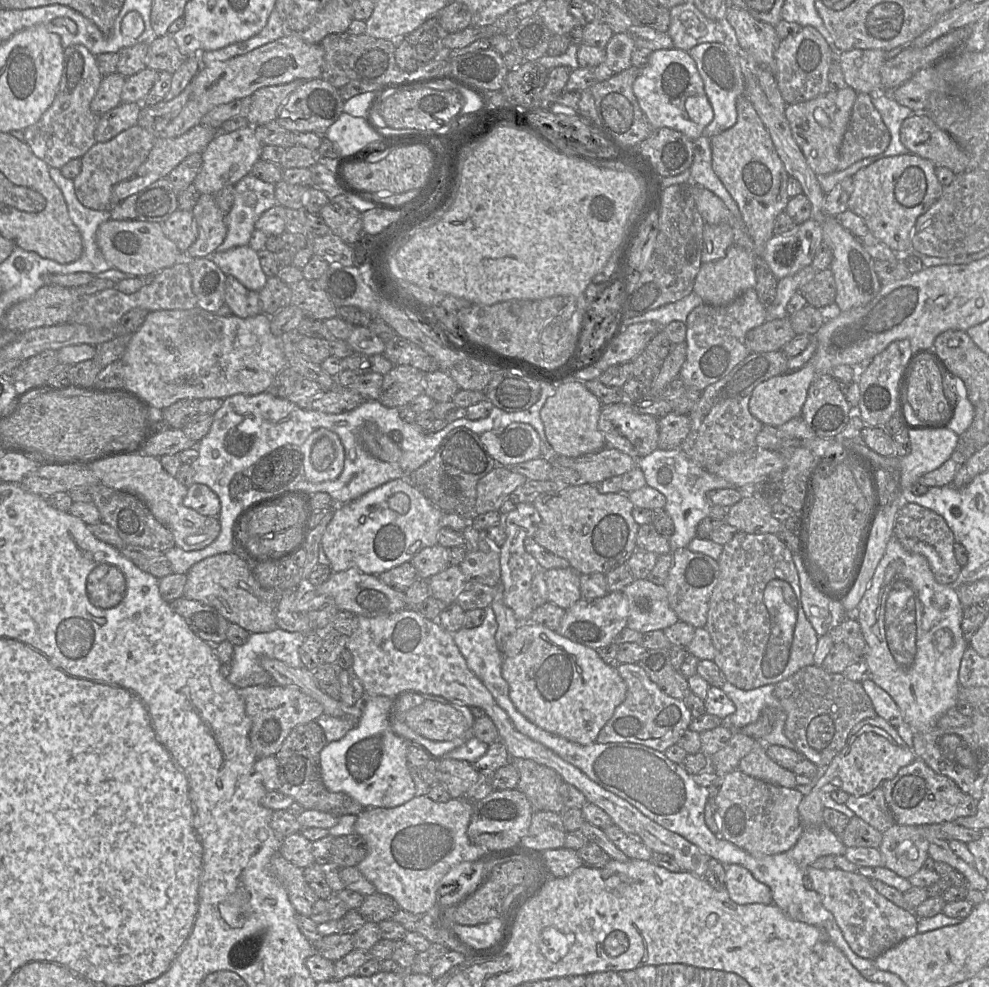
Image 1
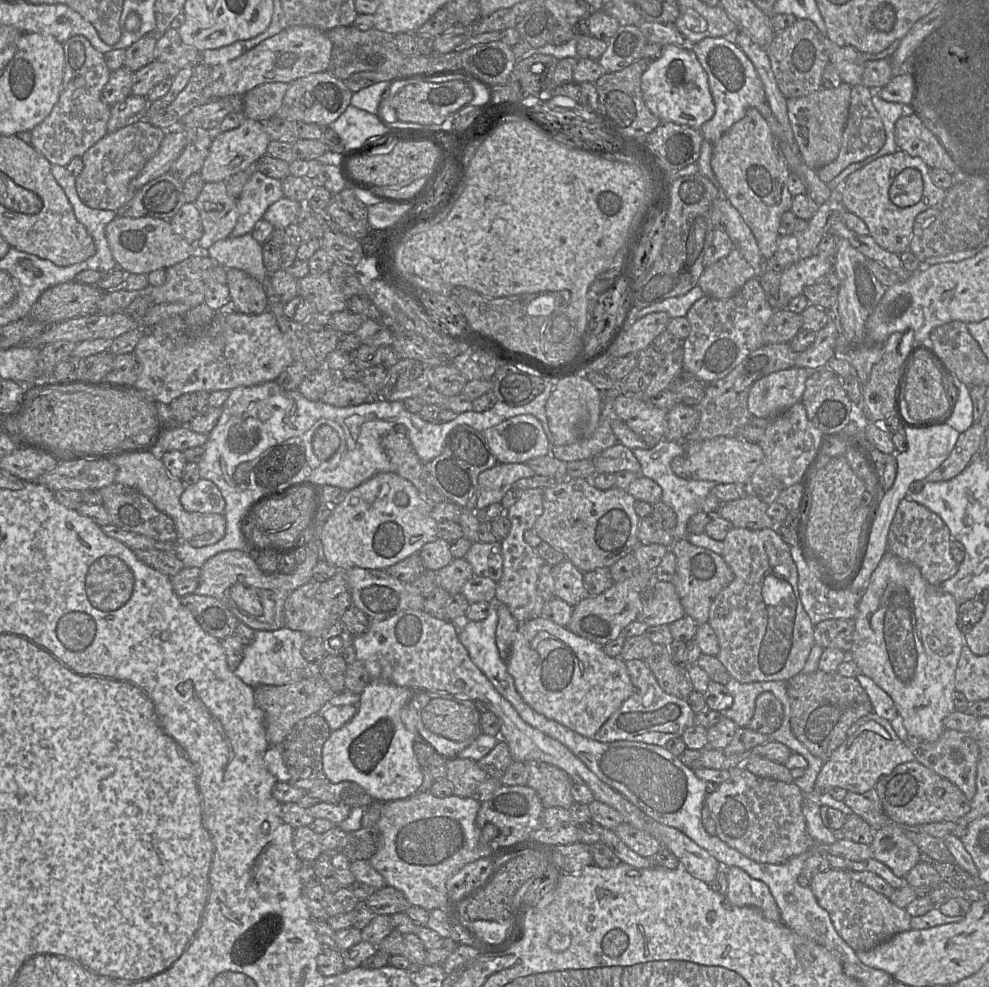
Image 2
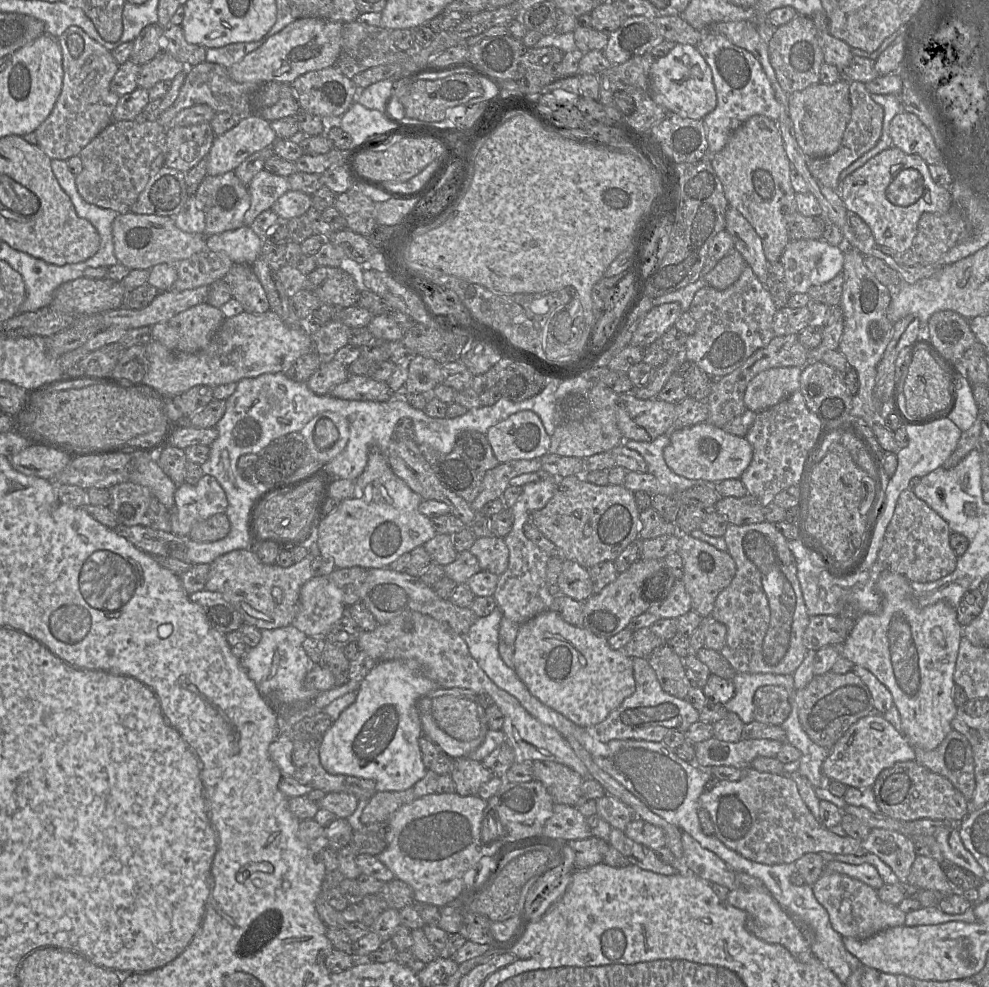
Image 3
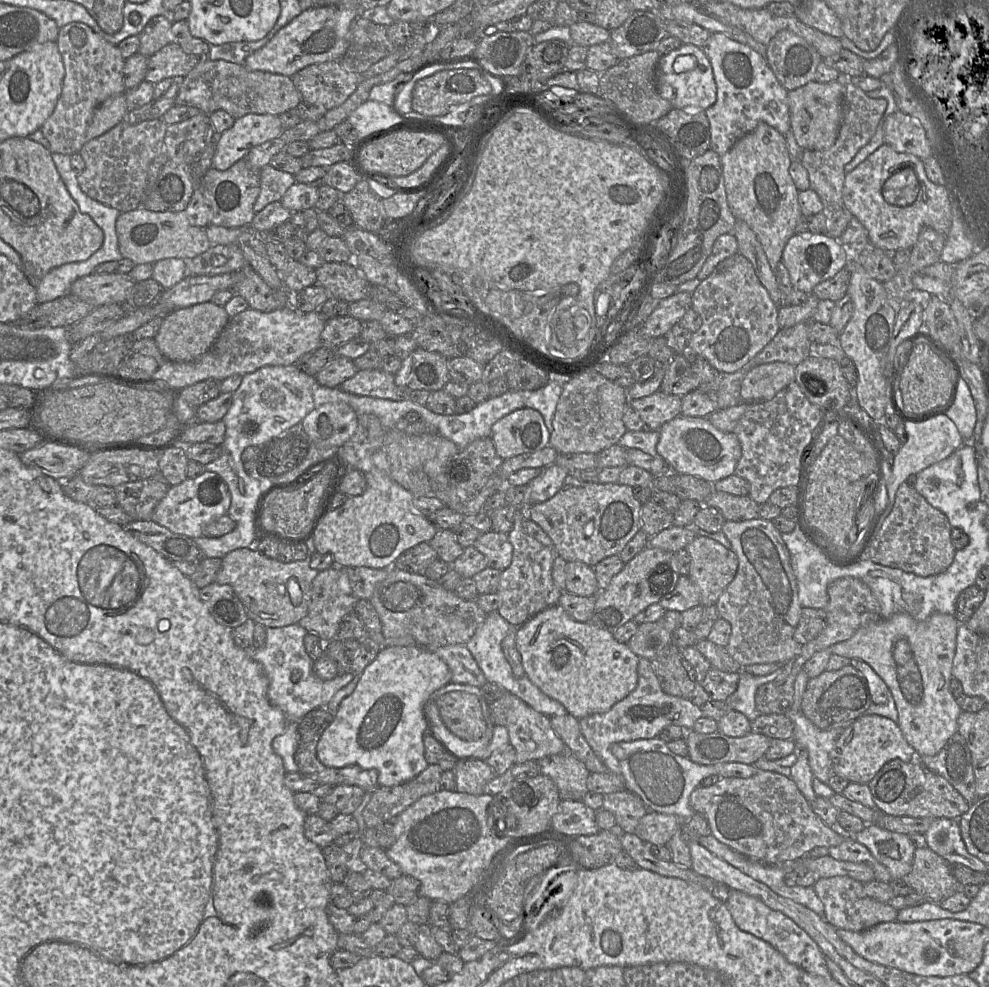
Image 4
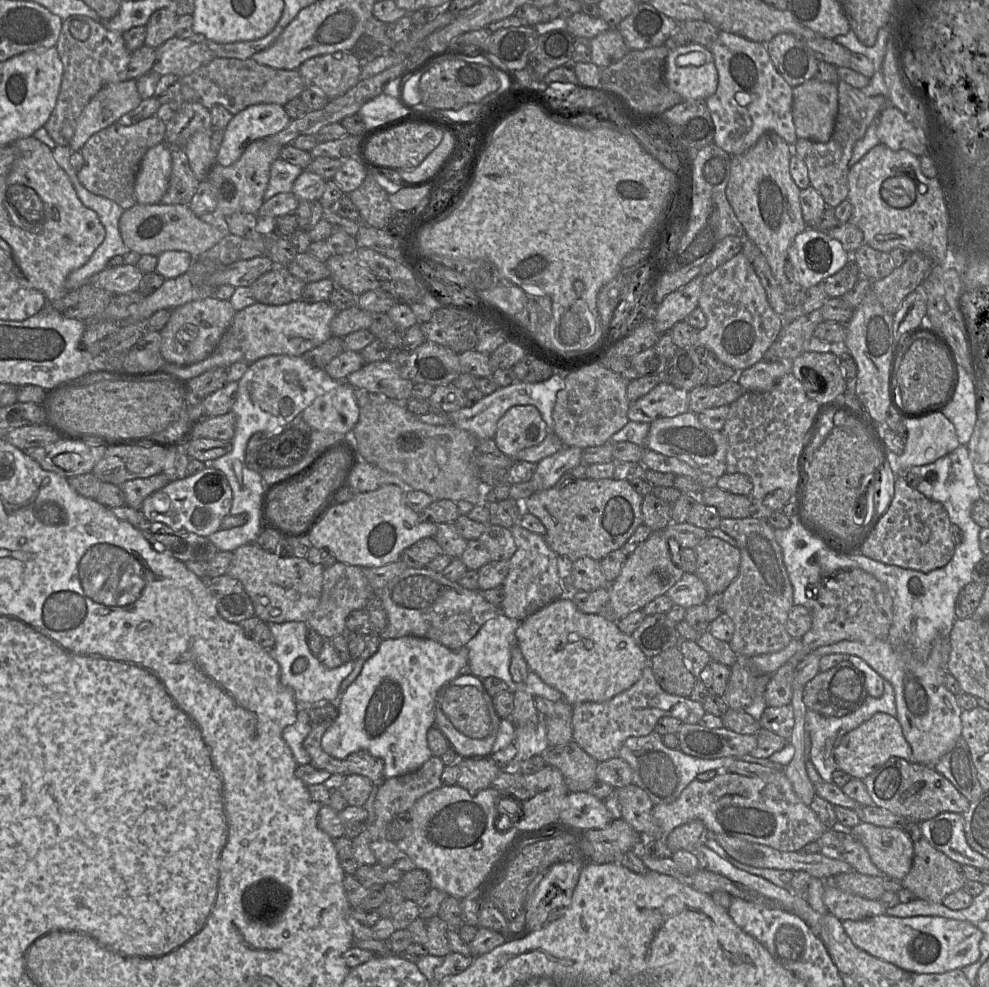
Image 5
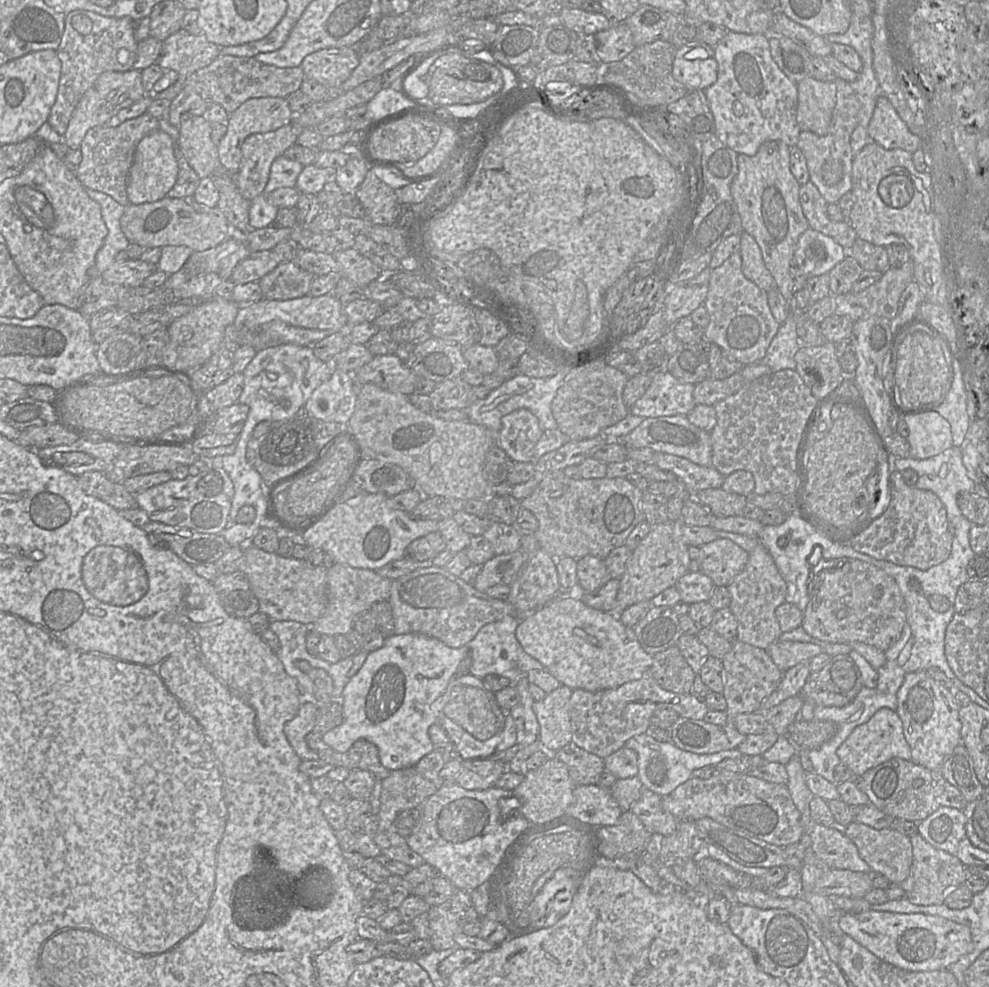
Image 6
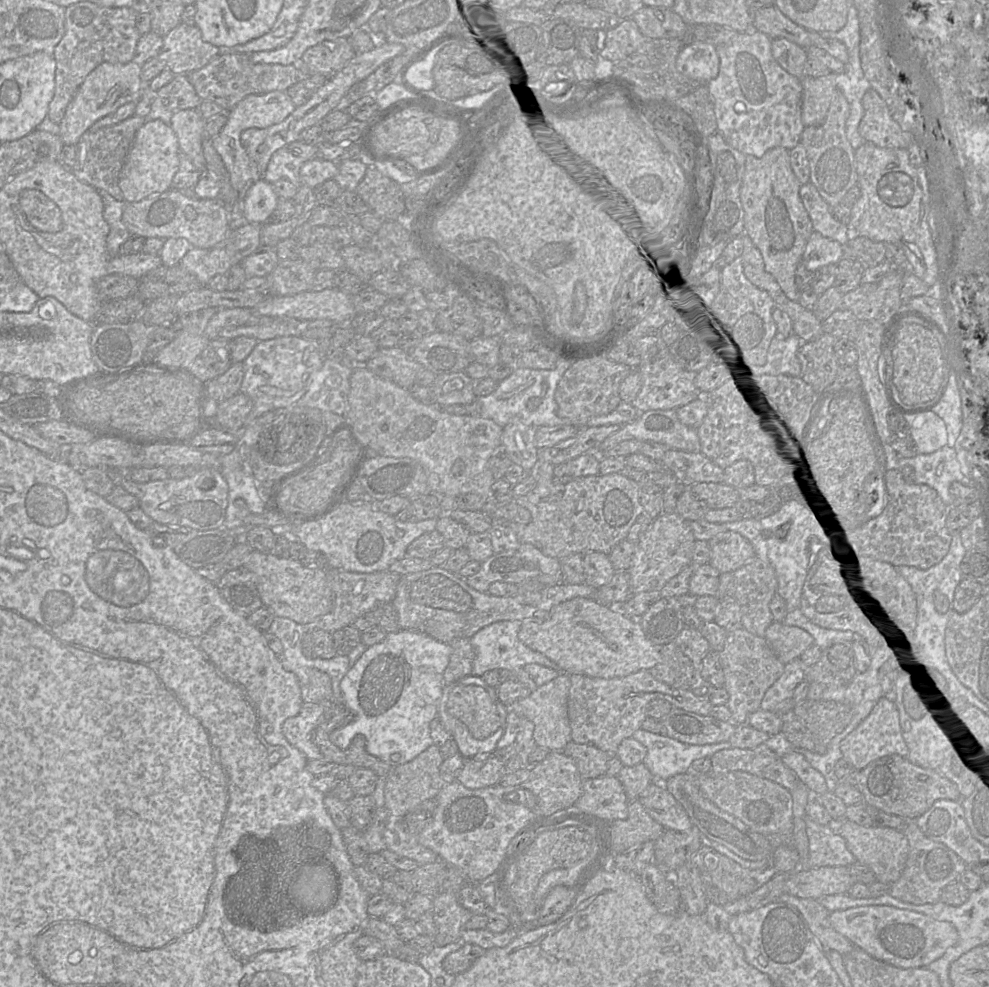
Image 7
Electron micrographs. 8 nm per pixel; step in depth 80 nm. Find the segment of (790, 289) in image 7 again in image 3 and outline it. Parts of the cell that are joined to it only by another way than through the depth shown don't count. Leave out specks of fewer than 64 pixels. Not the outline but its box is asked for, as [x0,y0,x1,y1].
[709,115,797,261]

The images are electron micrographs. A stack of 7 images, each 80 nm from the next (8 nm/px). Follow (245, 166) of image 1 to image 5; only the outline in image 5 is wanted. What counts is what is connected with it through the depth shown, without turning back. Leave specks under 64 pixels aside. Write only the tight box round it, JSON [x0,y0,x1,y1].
[217,103,290,166]

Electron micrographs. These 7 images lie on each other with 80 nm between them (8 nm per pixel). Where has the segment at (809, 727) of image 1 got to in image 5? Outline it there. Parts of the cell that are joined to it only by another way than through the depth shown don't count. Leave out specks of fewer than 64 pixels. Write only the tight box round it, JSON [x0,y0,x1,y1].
[803,661,868,717]

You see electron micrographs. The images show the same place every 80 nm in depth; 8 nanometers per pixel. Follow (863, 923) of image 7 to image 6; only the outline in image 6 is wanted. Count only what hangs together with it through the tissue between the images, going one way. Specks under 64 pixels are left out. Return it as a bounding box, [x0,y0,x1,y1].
[837,910,973,971]

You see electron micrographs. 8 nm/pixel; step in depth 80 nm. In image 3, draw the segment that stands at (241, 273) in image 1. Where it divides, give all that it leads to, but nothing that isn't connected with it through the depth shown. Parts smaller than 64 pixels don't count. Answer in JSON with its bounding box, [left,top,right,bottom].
[207,226,262,265]

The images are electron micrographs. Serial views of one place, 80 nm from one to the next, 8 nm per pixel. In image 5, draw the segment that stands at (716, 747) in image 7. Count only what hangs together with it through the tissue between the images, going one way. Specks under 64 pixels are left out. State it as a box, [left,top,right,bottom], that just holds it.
[617,731,739,805]

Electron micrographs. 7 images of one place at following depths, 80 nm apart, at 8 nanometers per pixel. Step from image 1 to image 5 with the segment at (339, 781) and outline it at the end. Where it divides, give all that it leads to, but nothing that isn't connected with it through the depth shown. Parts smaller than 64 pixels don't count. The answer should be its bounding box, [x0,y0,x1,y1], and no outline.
[321,636,467,779]

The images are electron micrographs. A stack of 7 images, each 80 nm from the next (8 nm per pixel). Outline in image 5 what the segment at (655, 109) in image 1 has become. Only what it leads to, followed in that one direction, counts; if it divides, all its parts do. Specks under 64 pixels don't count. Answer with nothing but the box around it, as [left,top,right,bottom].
[664,41,718,100]

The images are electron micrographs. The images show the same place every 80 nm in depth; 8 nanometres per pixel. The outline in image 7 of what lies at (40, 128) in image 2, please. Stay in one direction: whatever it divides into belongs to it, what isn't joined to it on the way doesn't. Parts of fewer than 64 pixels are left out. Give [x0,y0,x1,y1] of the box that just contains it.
[48,1,141,123]

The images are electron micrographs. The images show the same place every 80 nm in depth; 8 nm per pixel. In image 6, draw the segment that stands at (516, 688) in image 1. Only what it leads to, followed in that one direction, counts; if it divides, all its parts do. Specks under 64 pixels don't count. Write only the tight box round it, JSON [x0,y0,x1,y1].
[515,593,653,692]

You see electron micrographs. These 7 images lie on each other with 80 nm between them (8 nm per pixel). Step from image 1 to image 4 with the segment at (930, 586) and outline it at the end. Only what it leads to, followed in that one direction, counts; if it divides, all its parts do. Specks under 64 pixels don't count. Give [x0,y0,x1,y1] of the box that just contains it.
[829,612,961,756]

